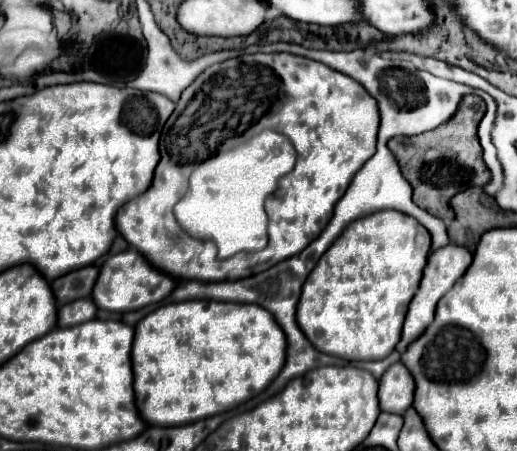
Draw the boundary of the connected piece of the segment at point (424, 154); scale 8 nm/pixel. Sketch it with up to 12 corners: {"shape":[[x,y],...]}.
{"shape":[[484,100],[390,150],[414,202],[450,226],[450,198],[486,186],[478,124]]}

